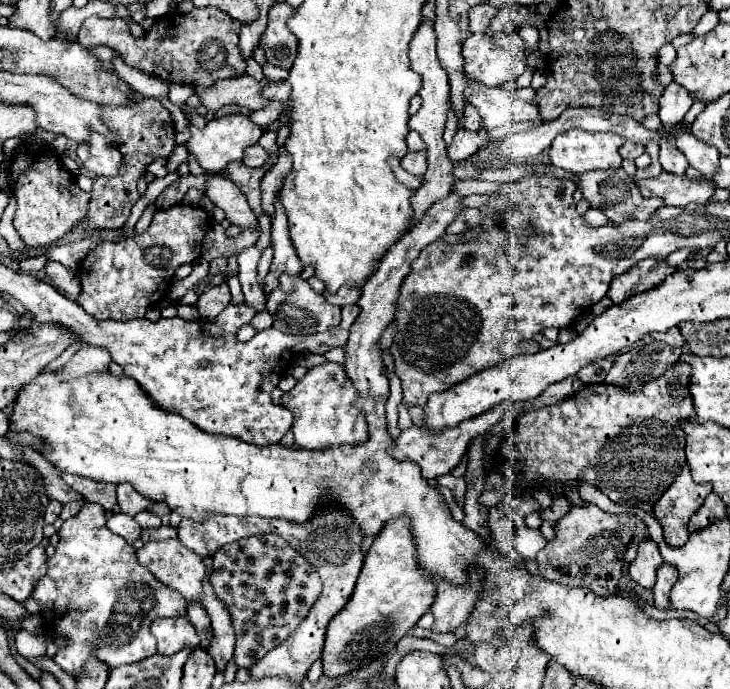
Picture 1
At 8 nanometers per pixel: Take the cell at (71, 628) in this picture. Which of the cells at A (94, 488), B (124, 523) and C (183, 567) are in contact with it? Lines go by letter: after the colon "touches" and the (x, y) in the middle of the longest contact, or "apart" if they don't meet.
A: touches (96, 503)
B: touches (117, 534)
C: touches (158, 578)

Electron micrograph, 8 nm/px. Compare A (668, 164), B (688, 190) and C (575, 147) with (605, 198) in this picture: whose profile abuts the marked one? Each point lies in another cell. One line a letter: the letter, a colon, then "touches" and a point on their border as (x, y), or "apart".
A: apart
B: touches (644, 196)
C: touches (599, 170)

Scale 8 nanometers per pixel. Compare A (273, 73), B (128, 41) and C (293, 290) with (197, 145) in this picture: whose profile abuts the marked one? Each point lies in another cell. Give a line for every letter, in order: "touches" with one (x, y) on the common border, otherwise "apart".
A: apart
B: apart
C: apart

